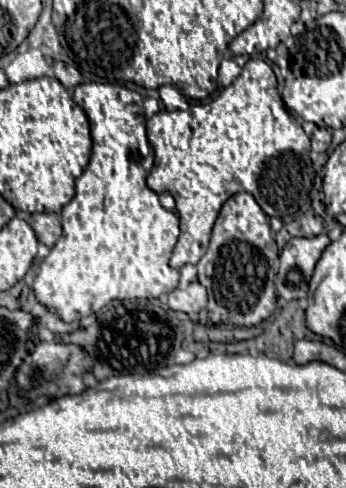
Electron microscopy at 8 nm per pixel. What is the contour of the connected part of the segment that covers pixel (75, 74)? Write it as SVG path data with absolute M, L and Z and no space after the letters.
M56 62L52 68L54 68L56 78L58 78L66 88L74 88L74 86L83 83L82 74L76 66L68 65L64 62Z

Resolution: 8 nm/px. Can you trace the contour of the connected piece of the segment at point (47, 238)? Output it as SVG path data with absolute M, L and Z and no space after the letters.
M32 214L28 224L32 226L32 230L36 232L38 240L42 244L46 244L48 248L52 248L56 244L56 240L62 234L62 226L60 226L60 218L56 214Z

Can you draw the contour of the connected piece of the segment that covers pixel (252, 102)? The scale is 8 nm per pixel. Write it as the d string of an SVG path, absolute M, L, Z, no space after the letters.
M250 60L242 68L242 74L208 104L196 104L186 112L162 110L154 114L146 122L146 134L150 146L154 148L154 168L150 170L146 182L156 194L172 194L180 216L180 238L170 256L172 268L198 264L208 248L210 230L222 204L236 192L250 192L264 214L280 220L296 220L302 216L304 206L308 204L308 194L314 180L314 170L308 156L310 138L286 112L286 106L276 90L276 76L264 60Z

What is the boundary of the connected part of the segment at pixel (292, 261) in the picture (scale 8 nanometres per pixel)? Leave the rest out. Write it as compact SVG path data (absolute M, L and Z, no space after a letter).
M326 234L314 238L292 238L286 242L280 254L280 270L276 278L276 290L282 300L290 302L306 296L314 264L328 244L330 240Z

